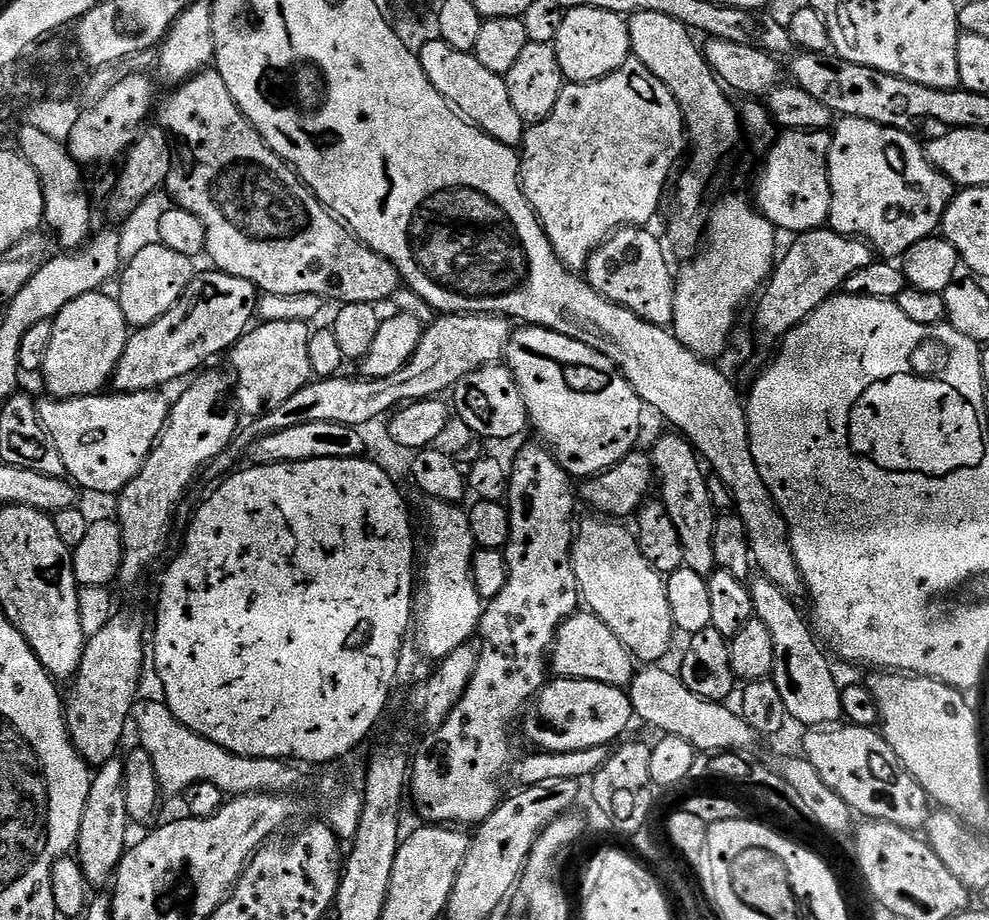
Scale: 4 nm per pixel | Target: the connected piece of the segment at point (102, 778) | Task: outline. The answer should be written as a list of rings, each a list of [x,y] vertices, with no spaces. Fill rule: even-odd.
[[[117,758],[95,769],[90,798],[86,798],[86,810],[82,814],[82,826],[76,839],[76,859],[85,879],[91,887],[108,885],[115,877],[117,866],[130,844],[128,840],[130,821],[126,810],[124,789],[124,760]]]

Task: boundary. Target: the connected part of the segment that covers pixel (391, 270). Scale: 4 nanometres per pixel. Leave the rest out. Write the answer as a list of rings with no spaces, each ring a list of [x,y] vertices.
[[[205,70],[192,76],[189,80],[185,80],[183,84],[175,89],[176,92],[172,96],[172,105],[168,108],[168,124],[166,128],[173,137],[176,136],[180,140],[185,140],[188,145],[184,149],[179,149],[179,163],[173,167],[172,173],[168,176],[166,191],[173,196],[175,207],[182,210],[190,210],[190,214],[194,214],[198,218],[202,218],[202,226],[206,226],[206,256],[212,259],[219,271],[230,274],[234,278],[246,278],[246,282],[250,282],[261,293],[270,296],[318,296],[325,301],[340,300],[341,305],[345,304],[375,304],[379,305],[380,300],[388,300],[396,292],[396,287],[401,287],[402,281],[398,270],[386,258],[382,258],[374,250],[370,250],[361,244],[351,231],[345,225],[341,224],[323,204],[320,199],[307,188],[292,171],[289,165],[285,164],[284,159],[278,154],[274,154],[274,150],[270,150],[270,146],[262,137],[253,124],[240,113],[240,107],[234,102],[234,98],[230,94],[230,90],[226,90],[226,82],[222,82],[222,78],[214,70]]]

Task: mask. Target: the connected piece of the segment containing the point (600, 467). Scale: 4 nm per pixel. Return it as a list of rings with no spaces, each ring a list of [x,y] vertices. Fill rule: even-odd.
[[[520,326],[508,339],[506,367],[518,382],[518,390],[522,394],[522,402],[526,402],[531,427],[534,432],[536,428],[537,434],[541,436],[537,437],[569,476],[592,478],[601,472],[607,472],[639,445],[636,443],[640,440],[640,395],[605,356],[590,346],[551,332],[548,328]]]

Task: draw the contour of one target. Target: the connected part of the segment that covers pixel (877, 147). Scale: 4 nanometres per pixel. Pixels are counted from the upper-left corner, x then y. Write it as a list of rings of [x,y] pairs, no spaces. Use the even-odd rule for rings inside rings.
[[[846,116],[831,129],[831,133],[832,141],[830,142],[830,154],[828,155],[828,177],[830,178],[830,194],[832,197],[830,198],[830,214],[828,215],[827,227],[831,228],[833,232],[843,236],[859,238],[867,242],[877,257],[902,258],[910,250],[910,246],[914,246],[914,242],[922,242],[943,225],[944,215],[954,195],[954,185],[950,178],[946,178],[946,174],[942,174],[928,161],[925,149],[922,147],[922,144],[919,144],[911,136],[911,131],[903,128],[887,128],[869,120],[859,120],[853,116]]]

